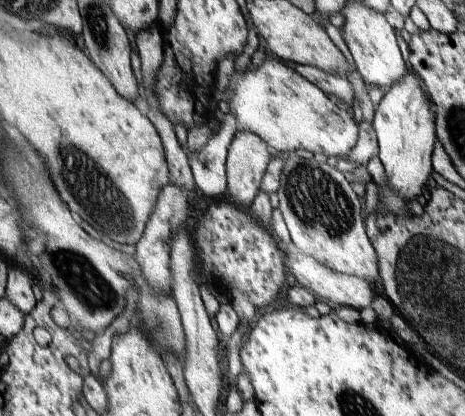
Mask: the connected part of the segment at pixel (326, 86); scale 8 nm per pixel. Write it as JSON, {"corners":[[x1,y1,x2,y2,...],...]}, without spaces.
{"corners":[[287,63,297,71,302,77,316,84,323,92,330,93,331,96,338,97,342,103,354,106,354,91,351,83,346,77,329,74,314,66,305,66,299,63]]}

